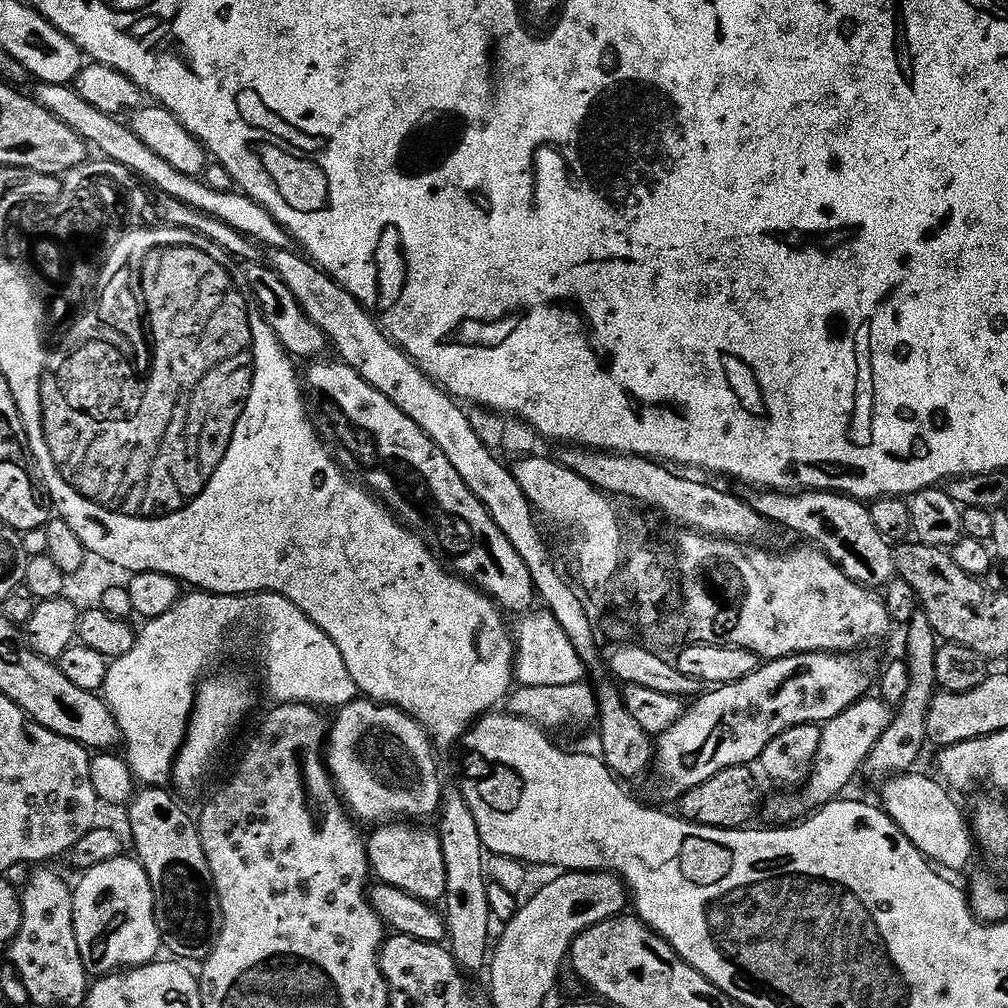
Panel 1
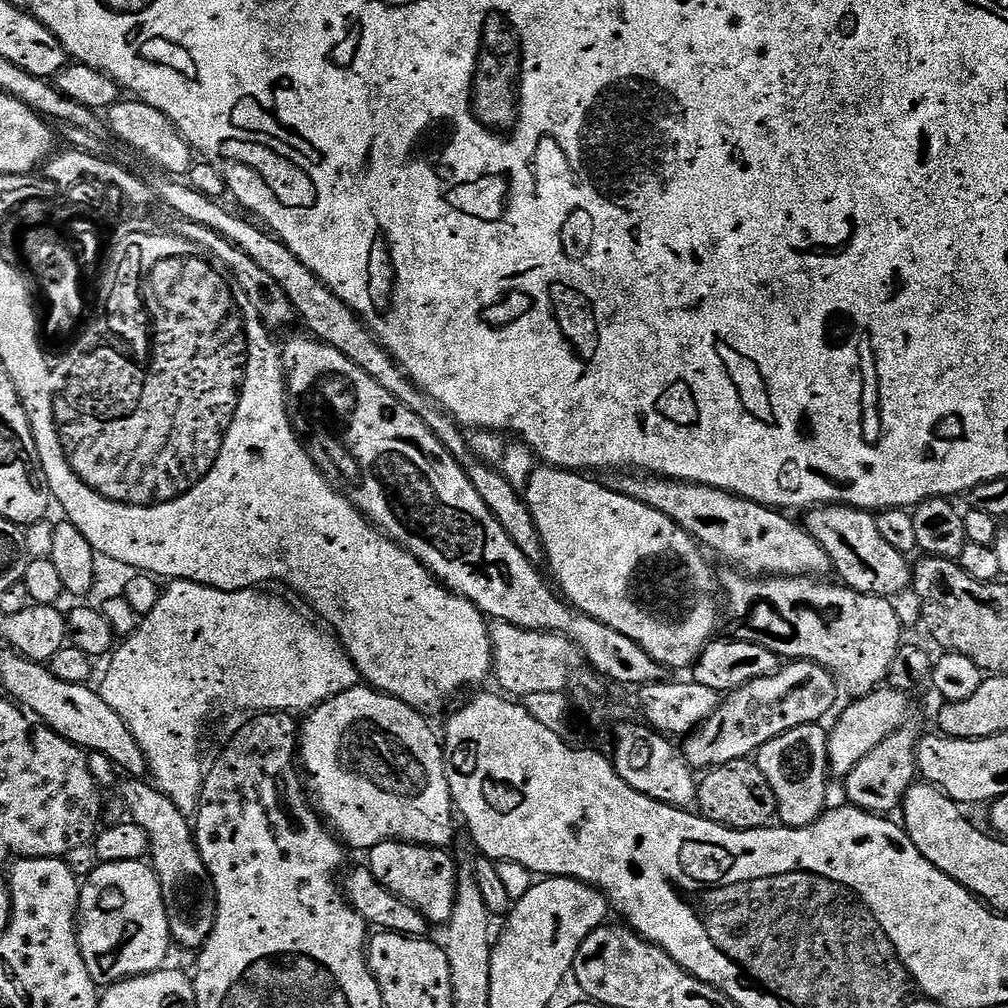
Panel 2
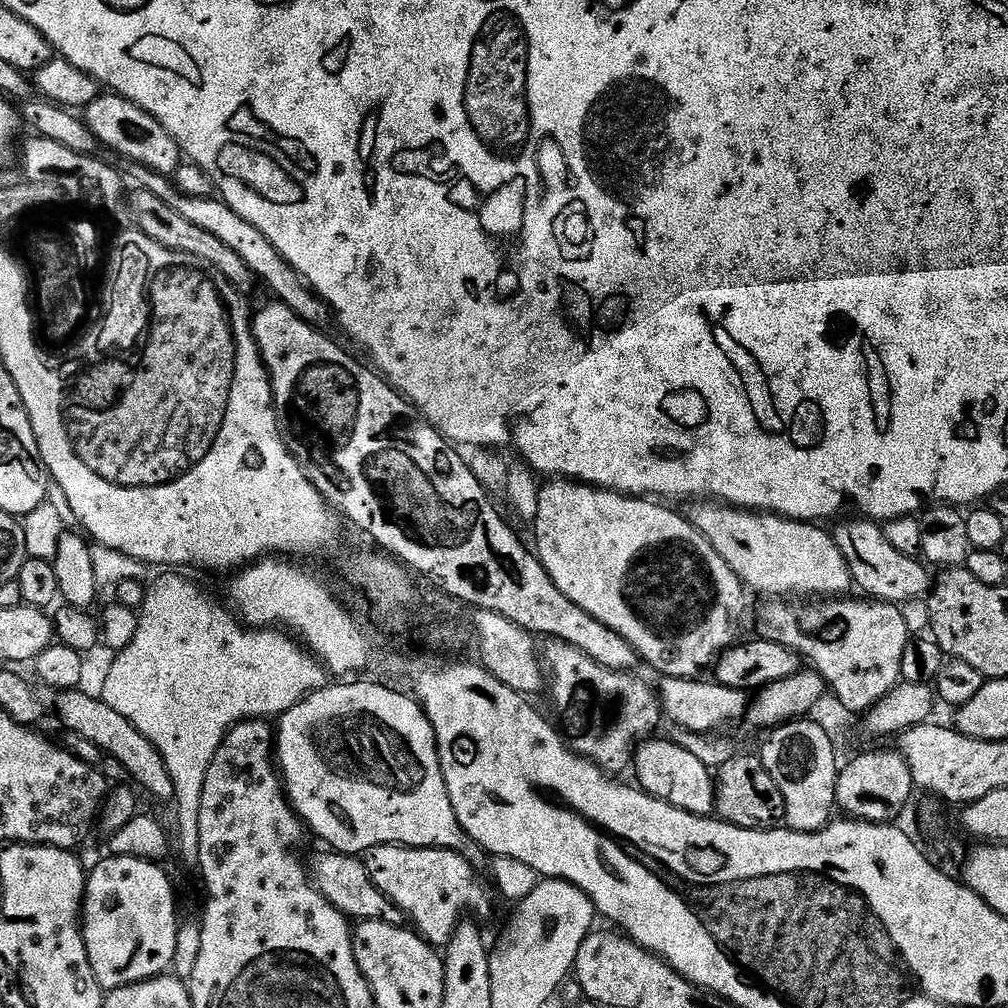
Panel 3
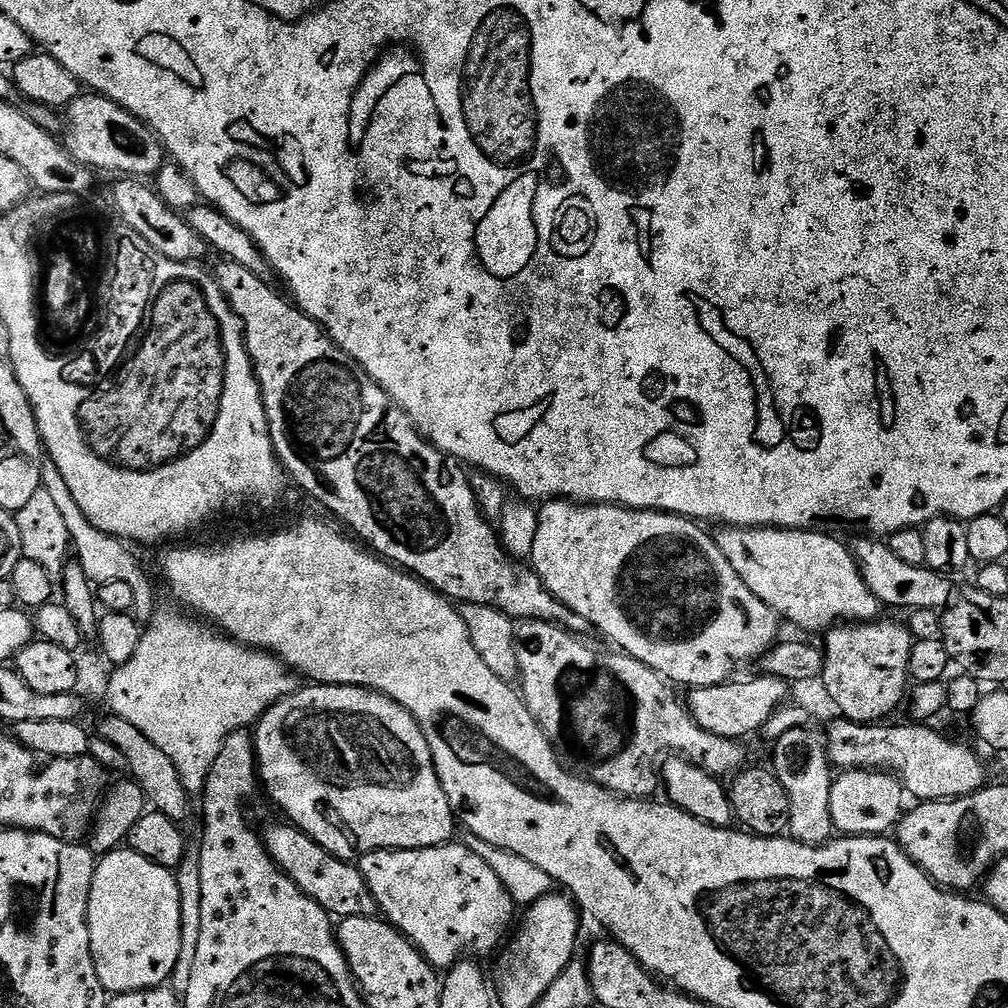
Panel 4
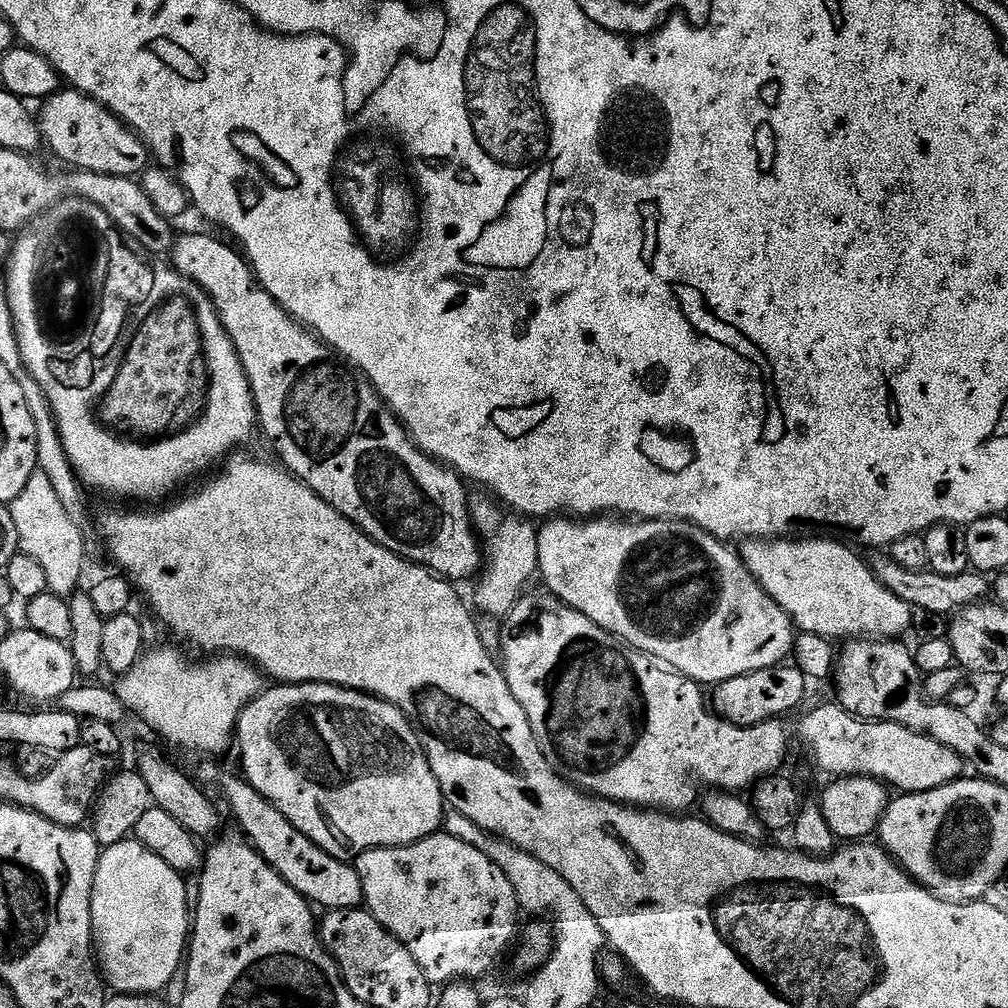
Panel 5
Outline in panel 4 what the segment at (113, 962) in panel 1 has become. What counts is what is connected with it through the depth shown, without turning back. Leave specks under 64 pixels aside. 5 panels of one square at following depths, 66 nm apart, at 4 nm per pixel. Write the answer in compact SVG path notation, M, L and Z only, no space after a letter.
M120 846L113 852L101 855L88 899L88 929L94 970L105 992L143 992L146 988L167 985L172 979L174 962L178 962L180 945L180 899L175 875L127 846Z

